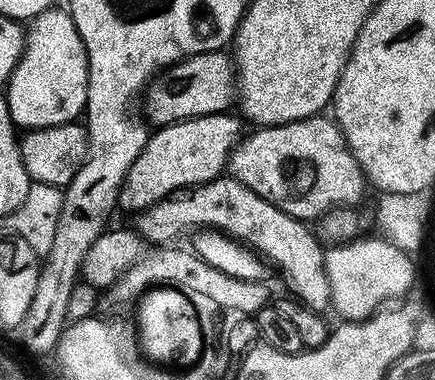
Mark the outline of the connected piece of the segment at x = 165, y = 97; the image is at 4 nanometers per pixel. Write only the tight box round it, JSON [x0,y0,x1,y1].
[142,51,238,127]

